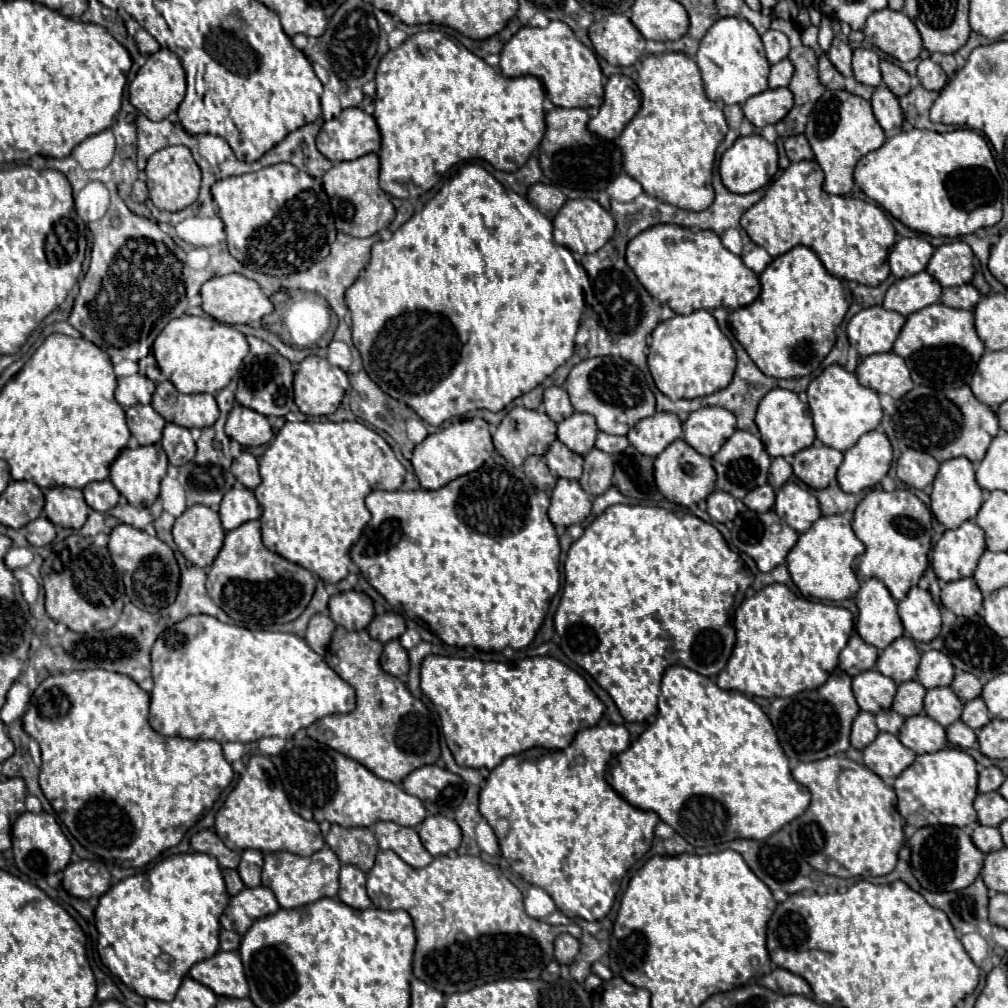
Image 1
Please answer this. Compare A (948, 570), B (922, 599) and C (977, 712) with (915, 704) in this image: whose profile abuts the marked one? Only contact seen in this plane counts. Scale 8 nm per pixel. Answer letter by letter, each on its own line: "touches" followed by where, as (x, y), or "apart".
A: apart
B: apart
C: apart

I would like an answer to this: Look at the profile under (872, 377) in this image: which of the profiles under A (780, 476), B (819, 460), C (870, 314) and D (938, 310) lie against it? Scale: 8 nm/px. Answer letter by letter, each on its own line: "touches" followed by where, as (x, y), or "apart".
A: apart
B: apart
C: touches (875, 353)
D: touches (906, 365)

